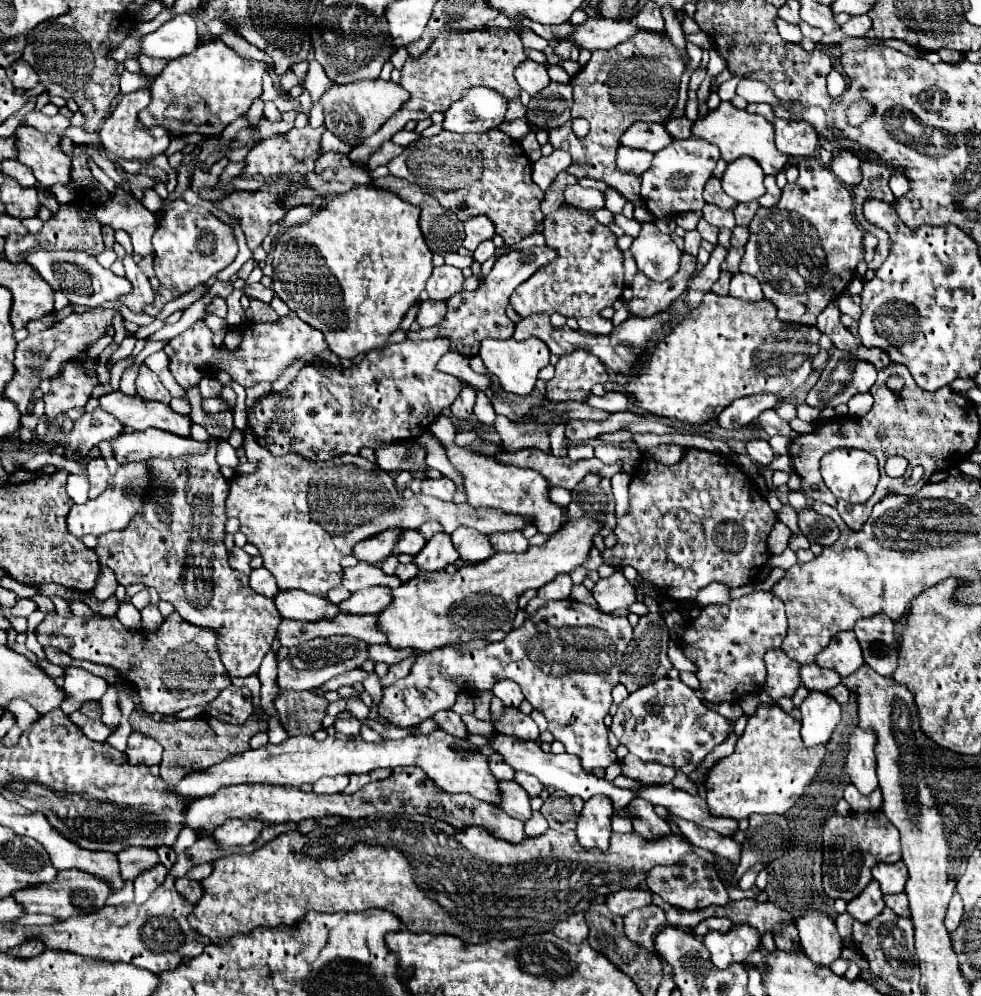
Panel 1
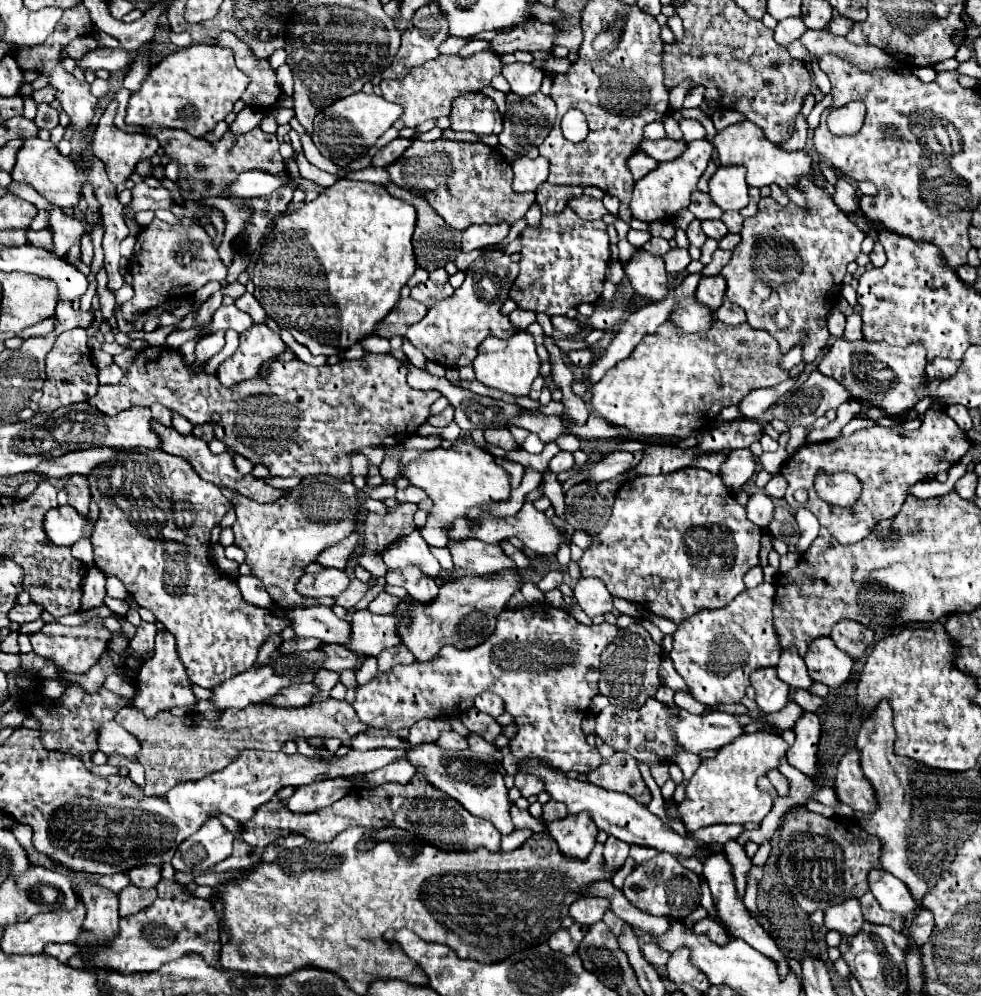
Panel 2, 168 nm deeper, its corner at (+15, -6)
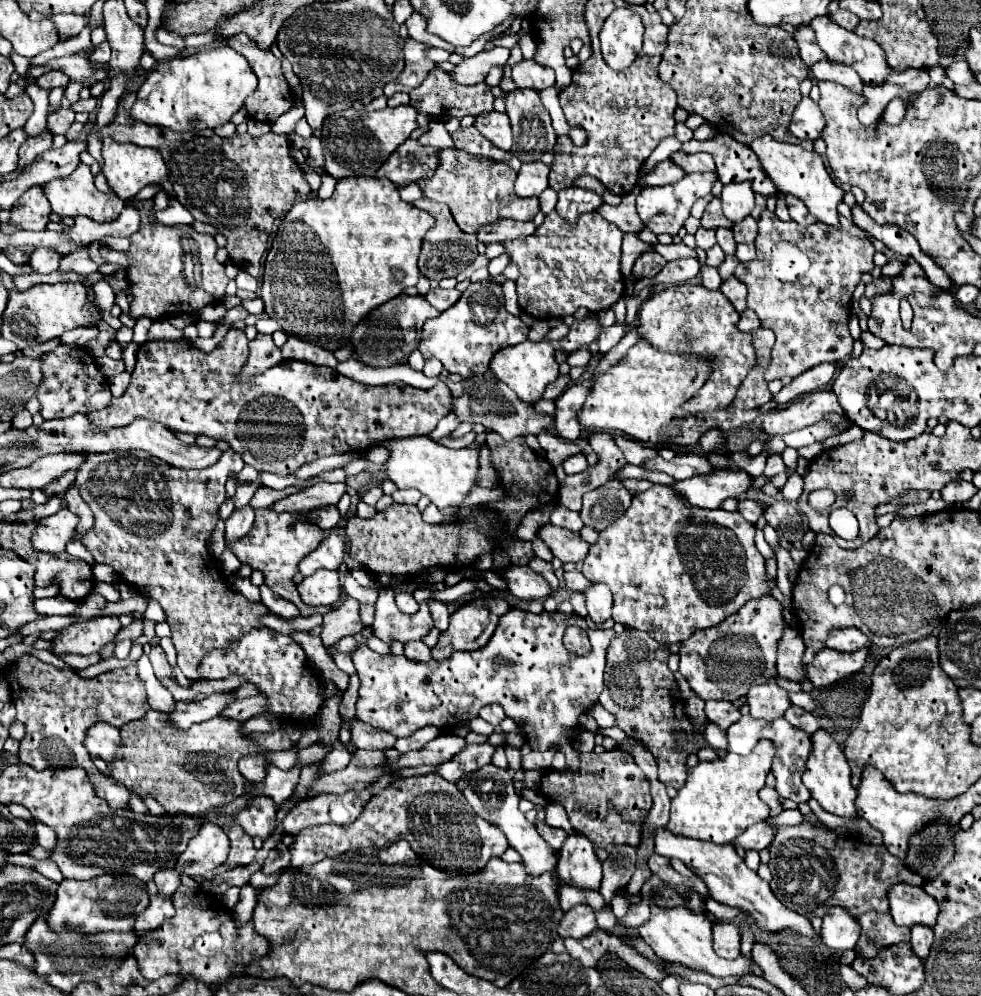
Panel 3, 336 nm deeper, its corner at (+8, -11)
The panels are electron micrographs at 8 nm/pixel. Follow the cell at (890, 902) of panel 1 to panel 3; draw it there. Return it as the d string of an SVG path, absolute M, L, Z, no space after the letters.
M867 912L857 916L857 920L861 924L861 938L855 950L861 958L875 958L881 948L909 942L909 928L897 926L889 912Z

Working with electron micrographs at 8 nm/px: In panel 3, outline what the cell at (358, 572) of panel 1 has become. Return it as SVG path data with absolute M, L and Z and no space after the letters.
M323 570L323 572L315 572L307 578L301 580L301 584L297 586L301 600L305 604L311 606L319 606L319 604L333 604L339 600L341 596L341 582L339 582L339 574L331 572L331 570Z

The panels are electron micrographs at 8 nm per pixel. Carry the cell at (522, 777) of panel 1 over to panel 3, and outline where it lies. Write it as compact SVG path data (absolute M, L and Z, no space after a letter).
M615 748L603 754L581 754L583 764L579 764L579 772L571 772L571 768L547 770L541 776L539 792L553 802L559 802L573 824L573 828L585 834L595 846L607 848L609 844L629 844L639 846L641 832L639 828L627 828L627 824L639 826L651 810L651 786L635 760Z

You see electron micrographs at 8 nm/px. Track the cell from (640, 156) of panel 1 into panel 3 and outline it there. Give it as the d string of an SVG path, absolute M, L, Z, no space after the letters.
M665 160L665 162L659 162L655 170L643 178L643 182L645 186L665 186L665 184L675 184L683 176L685 172L677 164L673 164L673 160Z

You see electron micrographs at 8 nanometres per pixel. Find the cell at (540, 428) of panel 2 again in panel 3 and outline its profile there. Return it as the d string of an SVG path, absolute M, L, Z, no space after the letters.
M491 370L483 372L483 376L471 376L465 380L463 394L457 398L453 396L451 412L455 412L461 422L481 424L487 430L501 434L505 440L511 440L515 436L527 436L527 434L537 436L539 432L545 432L553 426L553 416L541 414L531 404L519 400L519 396L515 396L515 392L511 388L507 388L507 384L503 384L503 382L495 380L495 376L491 376Z

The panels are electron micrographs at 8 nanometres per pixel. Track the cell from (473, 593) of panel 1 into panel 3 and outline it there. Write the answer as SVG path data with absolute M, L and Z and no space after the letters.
M481 598L481 600L475 600L475 602L469 602L465 606L459 606L453 614L451 614L451 620L449 620L449 630L447 632L441 632L439 636L439 642L437 646L431 650L433 658L435 660L447 660L451 658L453 652L457 650L479 650L483 648L489 638L493 636L495 628L497 628L497 622L499 618L509 610L509 604L501 598Z

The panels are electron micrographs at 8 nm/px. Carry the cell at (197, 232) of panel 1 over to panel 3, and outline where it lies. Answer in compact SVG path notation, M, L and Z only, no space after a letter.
M135 200L135 202L125 202L125 204L133 204L135 208L139 208L141 214L141 226L139 232L131 234L131 244L127 248L127 258L129 258L129 266L127 266L127 280L131 284L131 316L133 318L165 318L165 316L173 316L173 314L197 314L201 312L205 306L223 300L225 294L225 286L227 286L227 276L225 276L225 264L219 264L215 254L217 254L217 242L211 234L199 234L195 232L191 226L165 226L161 222L151 222L149 214L153 210L153 200Z

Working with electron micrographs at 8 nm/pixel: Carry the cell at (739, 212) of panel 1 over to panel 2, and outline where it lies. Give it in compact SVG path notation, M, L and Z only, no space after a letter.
M724 213L720 219L724 221L724 225L728 227L730 233L740 233L742 221L744 221L744 217L740 213Z

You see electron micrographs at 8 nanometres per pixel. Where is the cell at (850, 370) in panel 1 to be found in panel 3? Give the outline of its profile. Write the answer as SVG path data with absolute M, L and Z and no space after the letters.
M819 390L807 394L803 400L791 402L785 408L771 410L763 414L761 430L773 436L783 436L801 428L807 428L819 420L825 418L827 412L837 412L843 414L843 408L837 402L837 396L831 390Z

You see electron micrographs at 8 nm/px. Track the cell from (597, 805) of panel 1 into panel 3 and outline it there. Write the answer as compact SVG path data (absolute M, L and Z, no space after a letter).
M571 834L565 840L559 852L557 876L563 884L585 890L599 890L603 872L589 838L585 838L583 834Z

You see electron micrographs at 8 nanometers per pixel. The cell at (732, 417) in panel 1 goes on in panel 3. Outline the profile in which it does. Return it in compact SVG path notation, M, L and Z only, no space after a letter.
M835 362L817 364L815 368L811 368L811 370L803 372L801 376L793 378L791 384L783 386L781 392L773 396L773 400L775 400L777 404L789 404L789 402L793 402L797 396L801 396L801 394L815 392L815 390L819 390L819 388L823 388L823 386L827 386L827 384L831 382L835 370L837 370L837 364L835 364Z

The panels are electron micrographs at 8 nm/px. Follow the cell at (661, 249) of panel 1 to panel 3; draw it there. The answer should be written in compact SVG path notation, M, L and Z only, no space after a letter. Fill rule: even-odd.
M681 284L655 292L643 302L639 310L639 338L651 342L659 350L685 352L687 356L699 356L711 364L711 372L699 394L695 394L683 410L689 416L707 416L717 408L727 408L735 400L737 388L749 370L755 366L755 348L751 334L739 332L739 312L723 296L721 290L707 290L699 284ZM655 320L667 322L667 328Z

